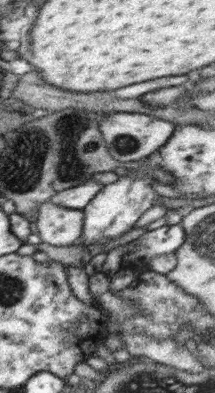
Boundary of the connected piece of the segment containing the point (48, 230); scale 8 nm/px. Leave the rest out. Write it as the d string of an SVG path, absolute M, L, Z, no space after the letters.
M46 201L41 203L32 218L42 242L52 246L72 245L83 233L83 209L64 208Z

